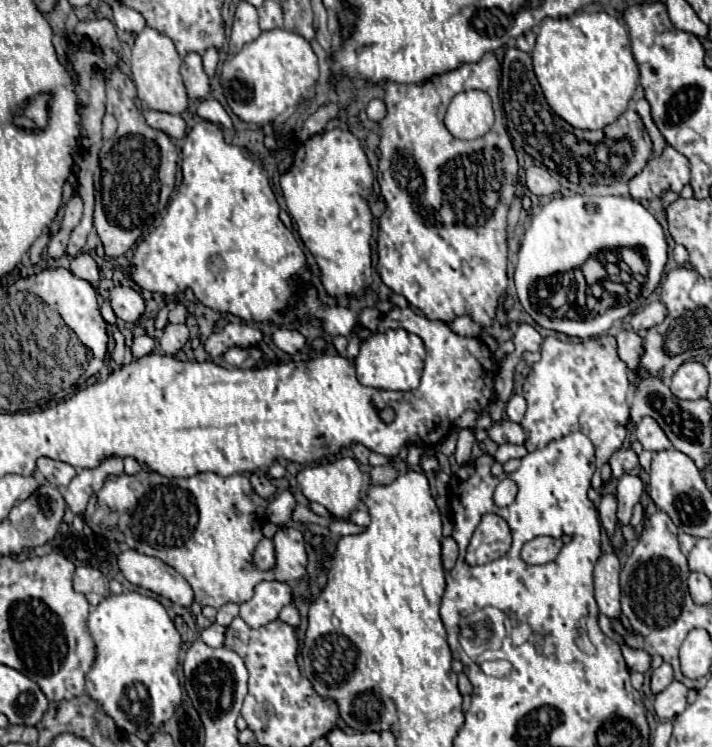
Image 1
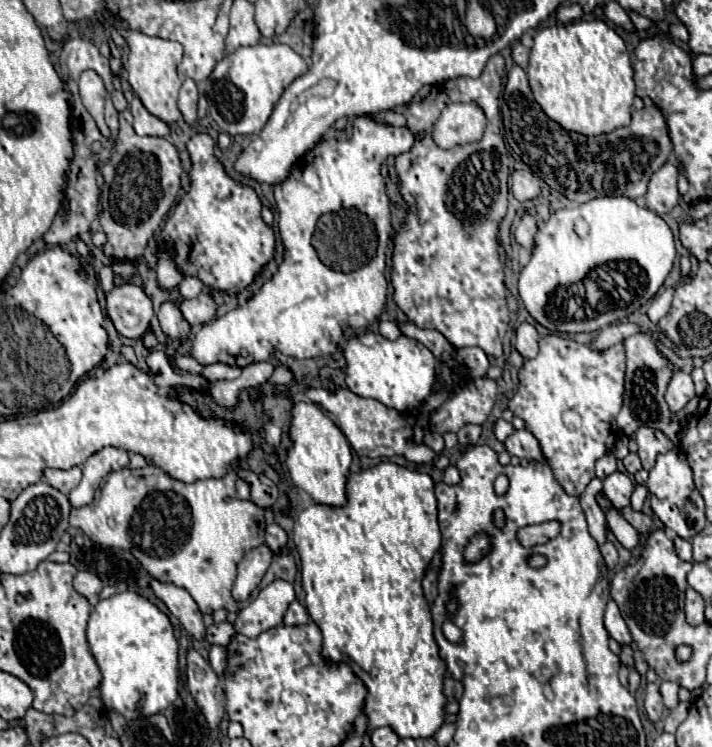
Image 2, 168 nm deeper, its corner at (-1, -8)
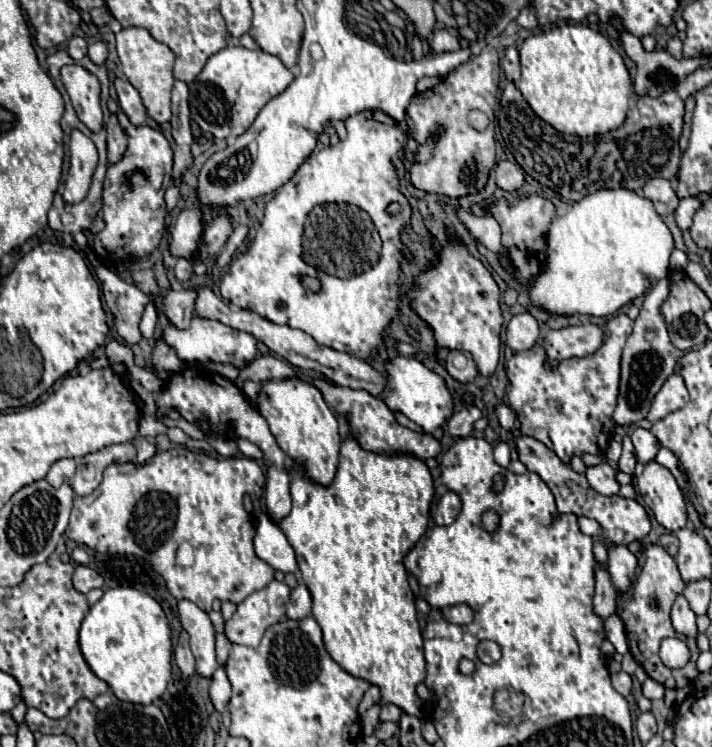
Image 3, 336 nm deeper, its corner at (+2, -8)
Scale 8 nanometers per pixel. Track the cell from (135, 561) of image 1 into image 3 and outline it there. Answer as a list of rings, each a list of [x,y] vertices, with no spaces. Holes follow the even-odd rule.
[[[190,600],[178,602],[178,614],[182,628],[190,634],[190,646],[196,658],[196,674],[202,678],[212,678],[218,662],[214,652],[214,628],[208,614]]]

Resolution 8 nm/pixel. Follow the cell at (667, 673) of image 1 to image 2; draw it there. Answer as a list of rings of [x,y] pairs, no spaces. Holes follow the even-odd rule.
[[[649,682],[647,684],[647,692],[645,692],[645,710],[647,710],[647,716],[651,722],[657,722],[665,710],[663,706],[663,698],[661,698],[661,692],[659,692],[659,684],[655,682]]]

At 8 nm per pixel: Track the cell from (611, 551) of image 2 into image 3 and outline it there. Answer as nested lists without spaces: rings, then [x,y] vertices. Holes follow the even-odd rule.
[[[596,564],[596,594],[592,600],[592,608],[602,622],[606,622],[606,618],[616,612],[616,592],[612,588],[610,574],[598,564]]]

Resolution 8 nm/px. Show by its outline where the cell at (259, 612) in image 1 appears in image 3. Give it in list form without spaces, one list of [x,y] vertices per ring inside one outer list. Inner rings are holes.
[[[278,580],[252,592],[238,604],[234,616],[226,622],[228,640],[242,646],[260,644],[266,628],[284,618],[288,598],[290,588]]]

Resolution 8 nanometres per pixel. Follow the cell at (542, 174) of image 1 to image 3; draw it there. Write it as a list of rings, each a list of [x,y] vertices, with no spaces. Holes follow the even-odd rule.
[[[500,160],[496,164],[496,184],[498,188],[502,190],[518,190],[520,186],[524,186],[524,176],[522,176],[522,170],[520,166],[508,162],[508,160]]]

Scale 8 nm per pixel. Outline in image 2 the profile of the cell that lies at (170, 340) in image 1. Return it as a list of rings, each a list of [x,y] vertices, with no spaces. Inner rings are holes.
[[[165,302],[159,310],[159,322],[161,322],[161,330],[173,338],[173,340],[187,340],[189,338],[189,324],[183,320],[179,306],[175,302]]]

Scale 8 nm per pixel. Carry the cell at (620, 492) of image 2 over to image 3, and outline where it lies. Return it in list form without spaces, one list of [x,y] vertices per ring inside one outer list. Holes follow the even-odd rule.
[[[606,462],[596,464],[596,466],[588,466],[586,480],[588,480],[590,488],[594,488],[596,492],[600,492],[604,496],[614,496],[620,490],[620,484],[614,478],[614,468],[610,468]]]

